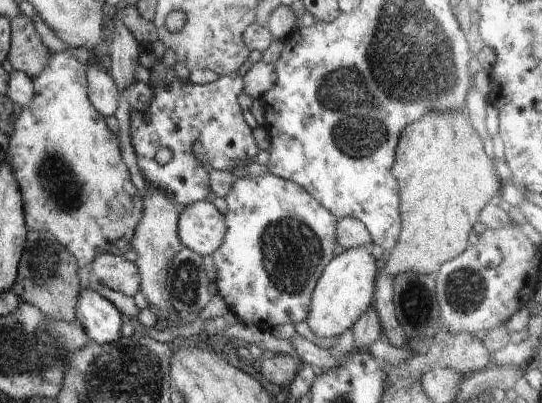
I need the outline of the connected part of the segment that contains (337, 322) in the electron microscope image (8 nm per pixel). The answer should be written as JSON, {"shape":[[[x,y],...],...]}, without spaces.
{"shape":[[[371,246],[344,250],[333,257],[311,293],[311,307],[306,319],[308,329],[319,338],[337,337],[352,329],[355,321],[374,303],[375,280],[380,266],[381,263],[371,255]]]}

